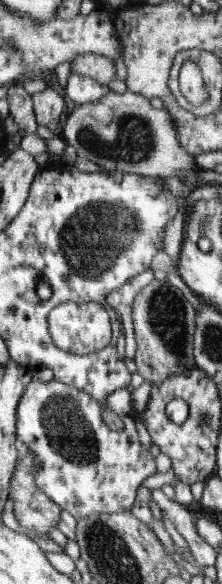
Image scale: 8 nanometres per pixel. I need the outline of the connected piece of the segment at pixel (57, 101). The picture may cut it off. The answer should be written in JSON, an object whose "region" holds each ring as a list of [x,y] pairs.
{"region":[[[47,86],[42,92],[32,94],[36,122],[46,126],[53,135],[61,136],[57,124],[65,105],[70,105],[65,93],[58,86]]]}

